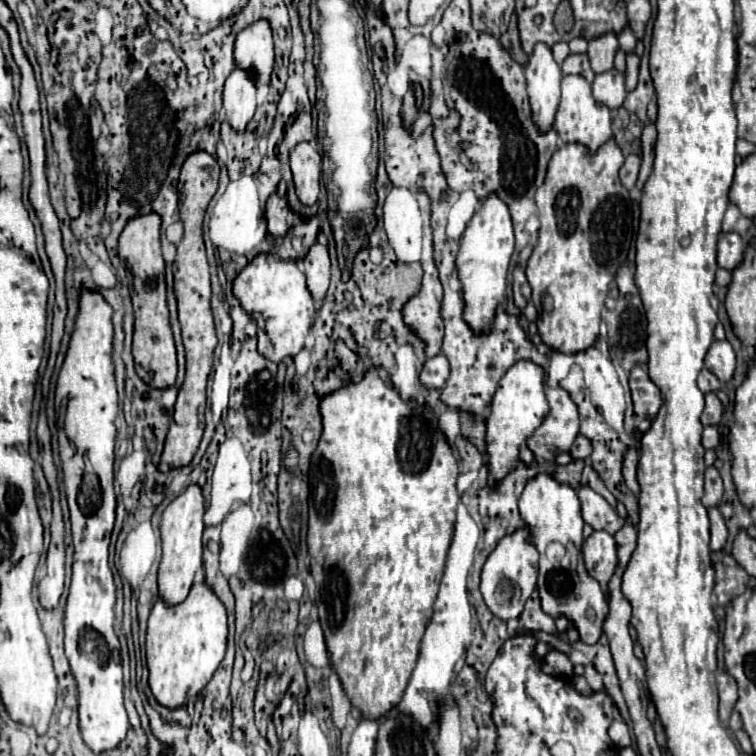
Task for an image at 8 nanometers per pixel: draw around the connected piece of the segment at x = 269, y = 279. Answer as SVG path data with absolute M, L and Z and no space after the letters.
M258 254L234 278L232 292L234 292L236 300L240 302L240 306L250 316L256 314L256 318L262 318L262 322L264 322L264 326L258 326L258 352L260 354L264 354L266 358L270 358L274 362L280 362L286 356L296 356L304 348L304 338L306 338L306 334L310 330L312 316L314 316L316 308L314 308L312 294L310 294L310 290L306 286L306 276L304 276L304 272L300 272L296 260L282 260L282 258L274 258L270 254Z

